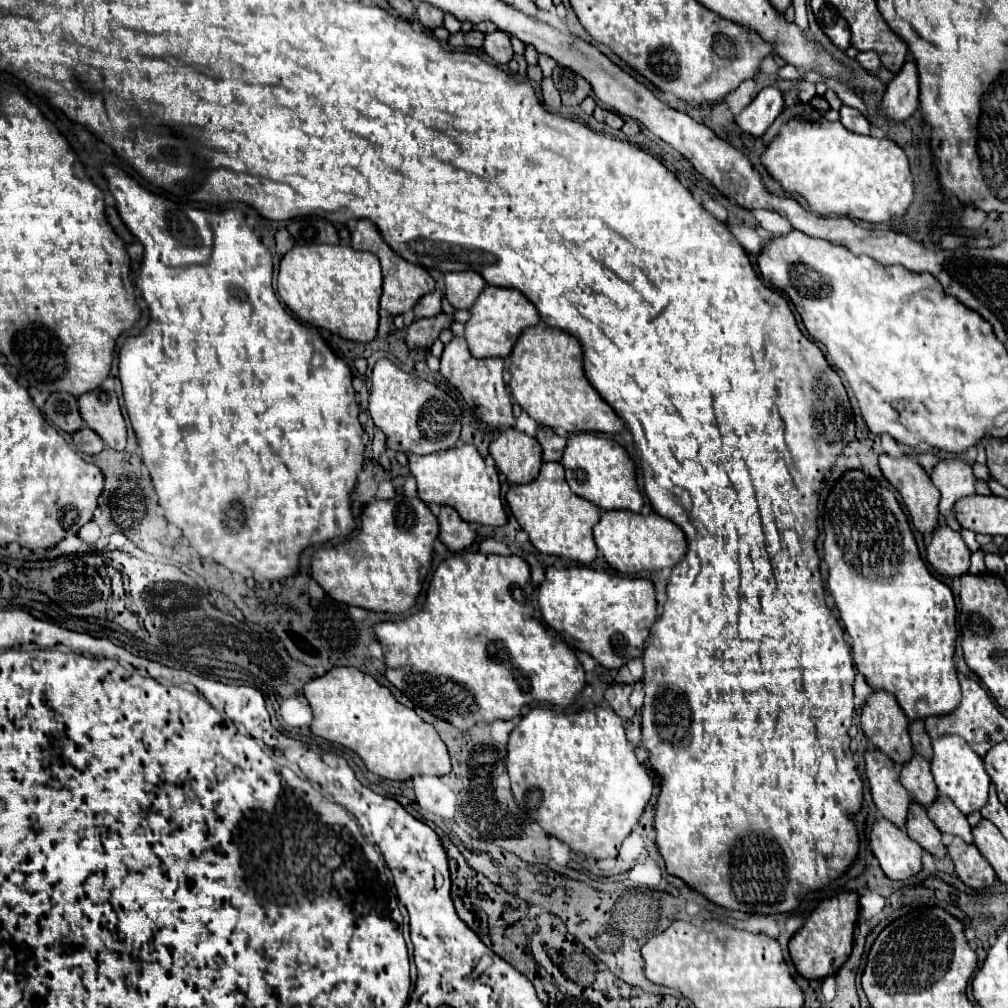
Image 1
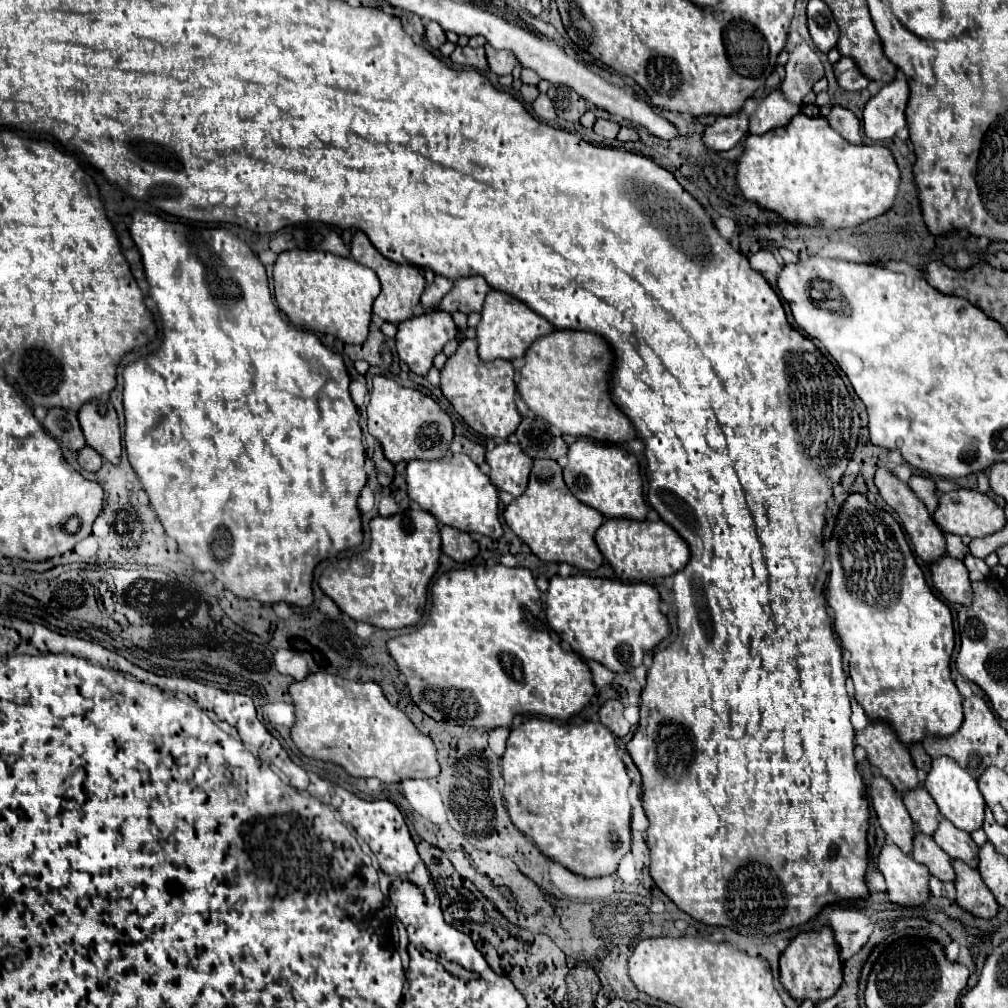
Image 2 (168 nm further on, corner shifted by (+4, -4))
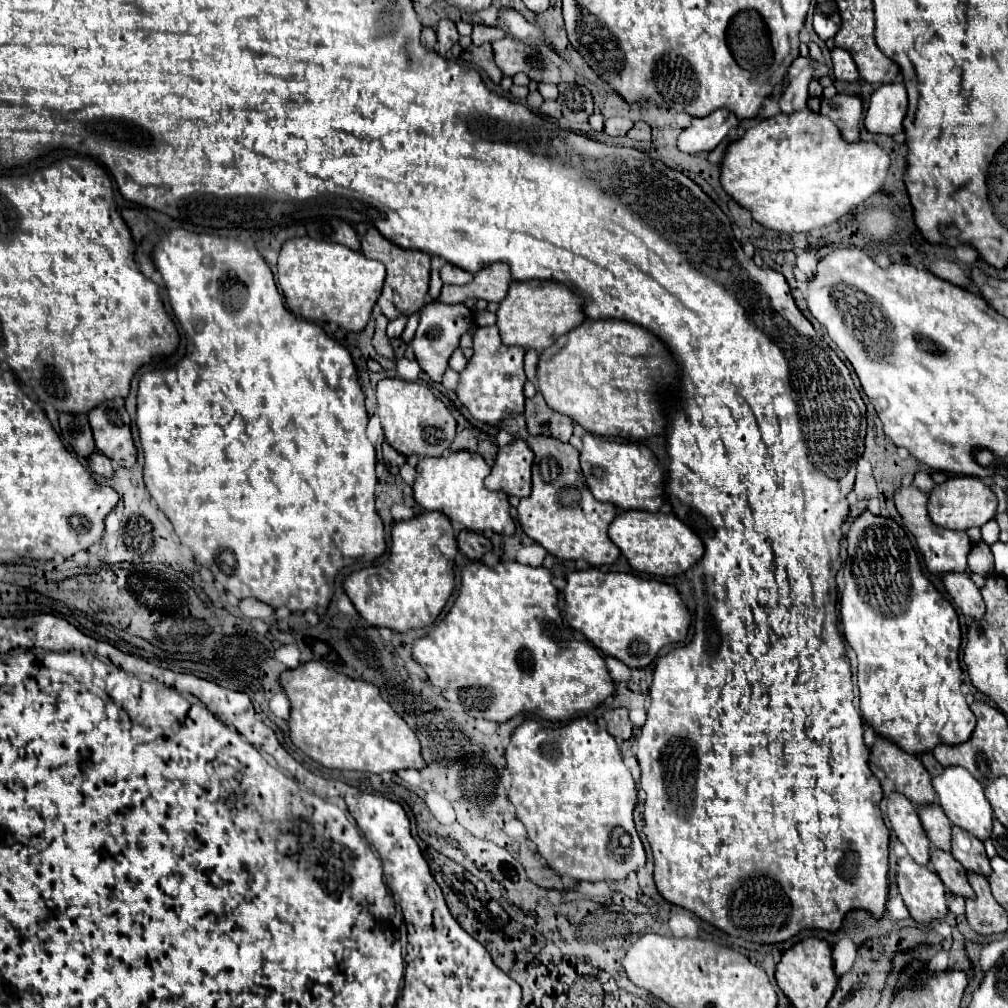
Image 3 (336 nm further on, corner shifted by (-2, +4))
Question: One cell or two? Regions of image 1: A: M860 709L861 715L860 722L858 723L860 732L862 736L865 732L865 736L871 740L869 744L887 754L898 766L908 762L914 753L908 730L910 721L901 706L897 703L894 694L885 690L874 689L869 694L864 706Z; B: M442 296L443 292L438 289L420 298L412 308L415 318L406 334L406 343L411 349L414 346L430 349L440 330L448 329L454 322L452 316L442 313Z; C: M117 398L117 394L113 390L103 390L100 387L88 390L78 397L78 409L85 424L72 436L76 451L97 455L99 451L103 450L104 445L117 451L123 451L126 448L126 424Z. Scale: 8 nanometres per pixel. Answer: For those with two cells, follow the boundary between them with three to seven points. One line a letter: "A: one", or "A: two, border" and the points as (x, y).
A: one
B: two, border (442, 313), (428, 317), (414, 320)
C: two, border (85, 424), (99, 436), (104, 444)

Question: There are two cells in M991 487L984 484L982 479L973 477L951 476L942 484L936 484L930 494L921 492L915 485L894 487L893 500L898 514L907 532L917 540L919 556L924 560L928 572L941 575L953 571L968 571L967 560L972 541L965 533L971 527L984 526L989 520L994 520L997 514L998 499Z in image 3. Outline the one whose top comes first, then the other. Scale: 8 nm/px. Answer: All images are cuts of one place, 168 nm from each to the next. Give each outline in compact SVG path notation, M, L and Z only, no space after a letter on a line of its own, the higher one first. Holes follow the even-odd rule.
M951 476L942 484L936 484L929 494L928 514L931 520L941 528L953 531L966 531L971 527L984 526L994 520L997 514L998 499L991 487L982 479Z
M915 485L894 487L893 500L907 532L917 540L919 556L924 560L928 572L941 575L953 571L968 571L967 560L972 541L965 531L953 531L937 526L928 514L929 494L921 492Z

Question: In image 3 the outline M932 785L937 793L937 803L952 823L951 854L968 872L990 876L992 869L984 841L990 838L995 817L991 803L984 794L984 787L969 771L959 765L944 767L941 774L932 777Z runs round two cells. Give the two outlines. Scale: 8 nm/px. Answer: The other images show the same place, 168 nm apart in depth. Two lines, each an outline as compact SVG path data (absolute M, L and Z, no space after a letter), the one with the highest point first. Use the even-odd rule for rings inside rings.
M959 765L946 766L941 774L932 777L932 785L937 793L937 803L947 814L952 825L967 830L979 840L985 841L990 838L992 823L995 819L994 811L984 794L984 787L969 771Z
M952 825L950 852L963 868L970 873L990 876L992 869L987 857L984 841L979 840L965 829Z

